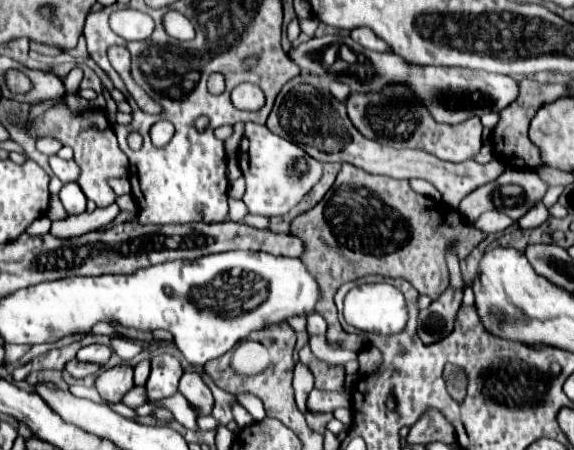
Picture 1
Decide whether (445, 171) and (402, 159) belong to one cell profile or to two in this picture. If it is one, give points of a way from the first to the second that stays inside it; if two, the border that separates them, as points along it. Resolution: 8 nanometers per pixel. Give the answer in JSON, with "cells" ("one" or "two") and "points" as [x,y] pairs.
{"cells":"one","points":[[423,165]]}

